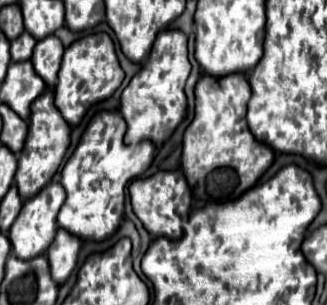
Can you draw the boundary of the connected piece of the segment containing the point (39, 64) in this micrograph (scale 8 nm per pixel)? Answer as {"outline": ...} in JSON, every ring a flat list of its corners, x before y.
{"outline":[[49,35,47,39,37,41,31,63,35,67,35,71,43,77,43,81,53,89,57,83,57,73,61,67,61,57,63,57,65,47,61,45,61,41,55,35]]}

